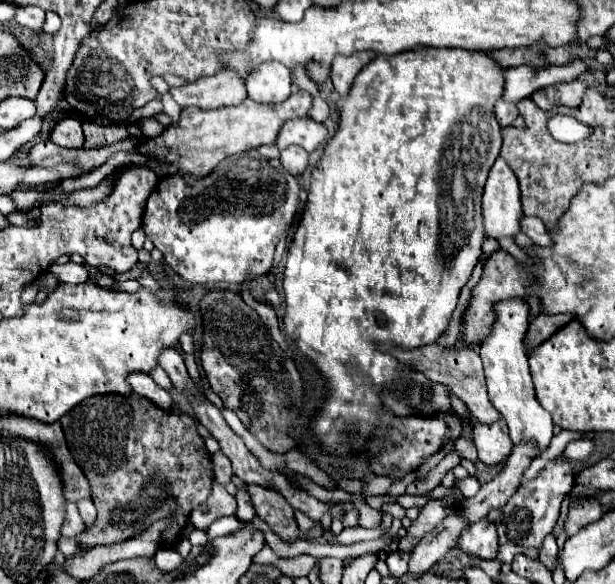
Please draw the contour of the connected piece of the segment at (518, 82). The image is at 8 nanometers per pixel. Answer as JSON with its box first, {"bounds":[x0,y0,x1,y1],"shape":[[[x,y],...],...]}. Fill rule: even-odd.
{"bounds":[502,60,588,102],"shape":[[[572,60],[566,66],[548,66],[542,70],[536,70],[532,66],[516,66],[504,70],[504,94],[502,98],[506,102],[520,102],[524,98],[530,98],[532,92],[558,84],[558,82],[572,82],[580,78],[588,66],[582,60]]]}

